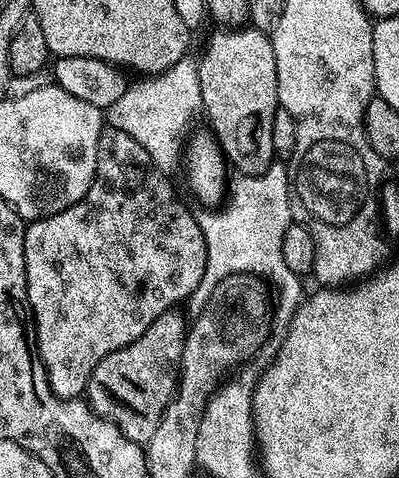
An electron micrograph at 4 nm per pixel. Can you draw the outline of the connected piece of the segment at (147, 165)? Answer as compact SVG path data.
M107 125L104 126L101 137L97 141L97 169L85 197L81 197L81 201L69 205L69 209L61 209L57 213L46 215L44 219L37 219L26 224L25 277L27 278L27 296L31 306L31 316L35 318L35 340L39 346L39 356L43 362L43 368L47 370L47 380L51 386L51 392L58 399L80 398L86 392L87 382L93 369L97 369L99 362L110 351L116 351L137 341L137 337L141 337L141 333L145 333L145 329L149 329L149 325L153 325L153 321L157 321L157 317L161 317L166 311L179 305L175 303L181 302L182 299L183 302L190 300L191 294L203 280L207 264L207 250L205 249L205 239L199 228L199 220L194 214L191 216L190 209L179 200L174 185L167 179L169 179L168 176L159 171L141 144L138 144L128 133L123 133L120 129Z

